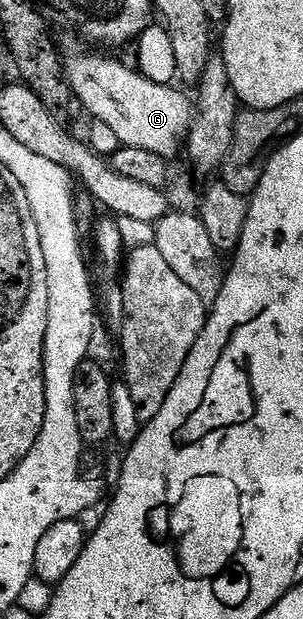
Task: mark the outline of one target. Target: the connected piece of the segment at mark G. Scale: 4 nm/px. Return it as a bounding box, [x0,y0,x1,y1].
[66,54,194,160]

